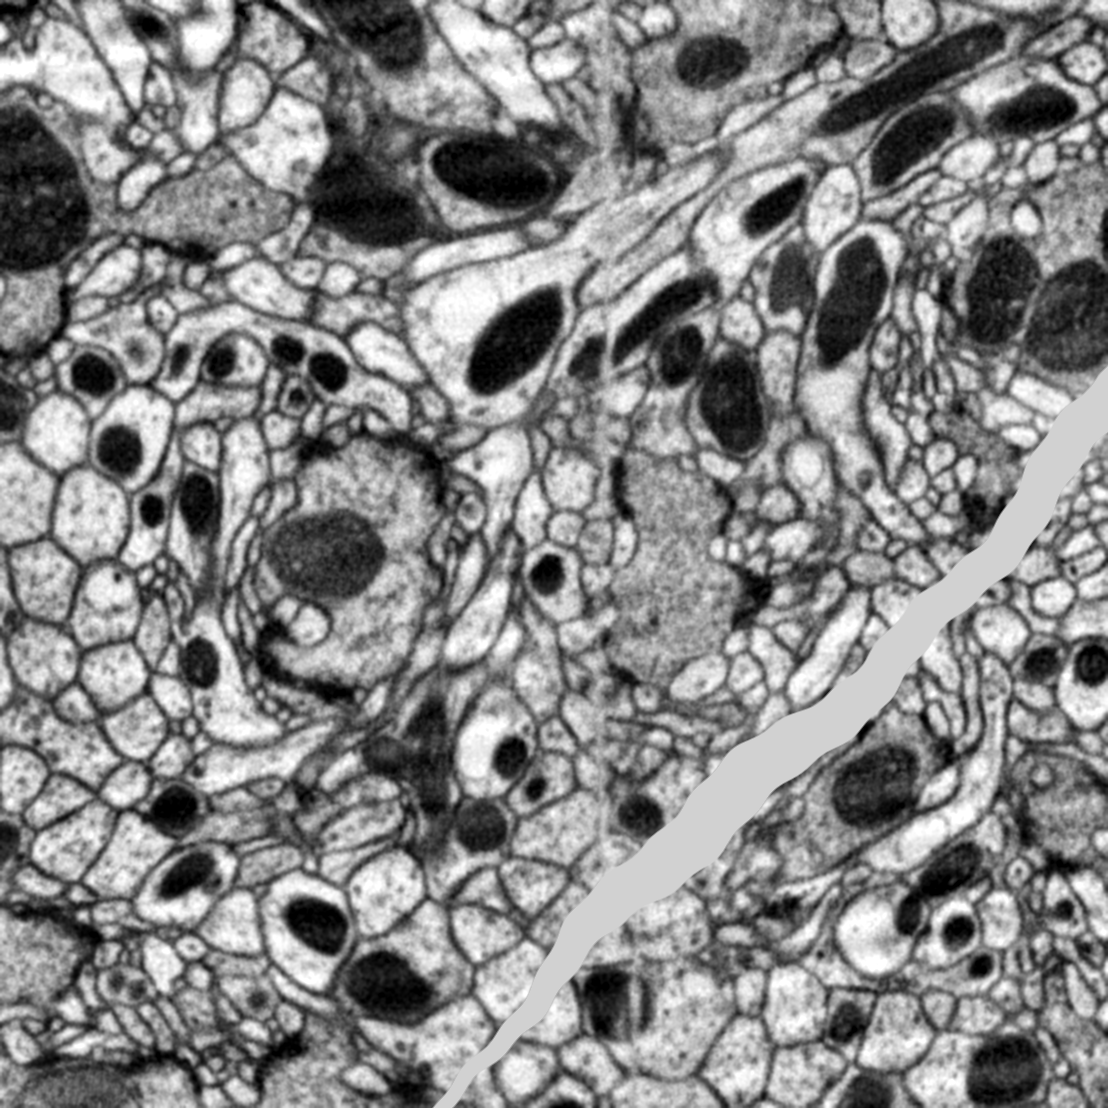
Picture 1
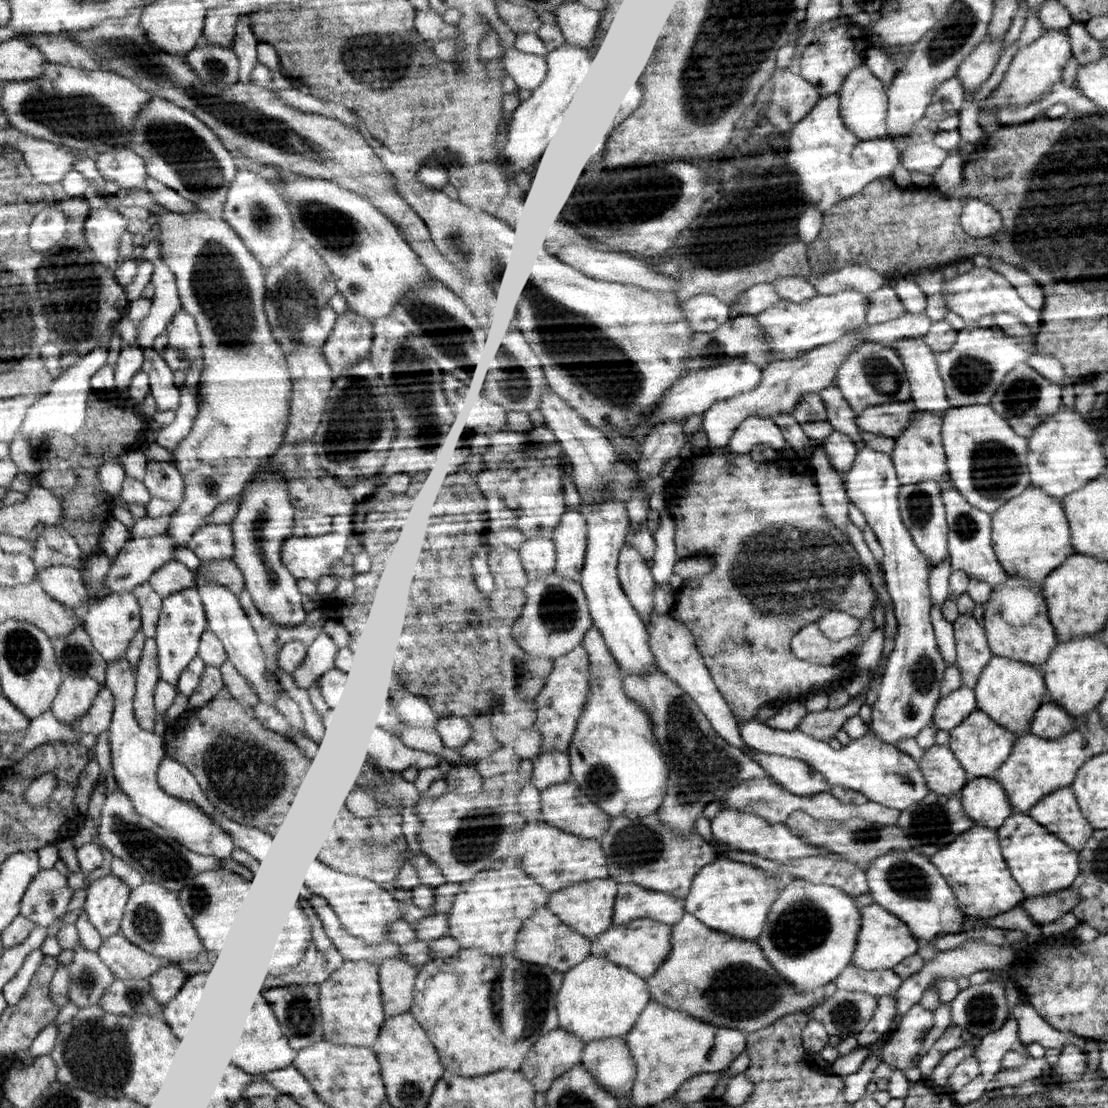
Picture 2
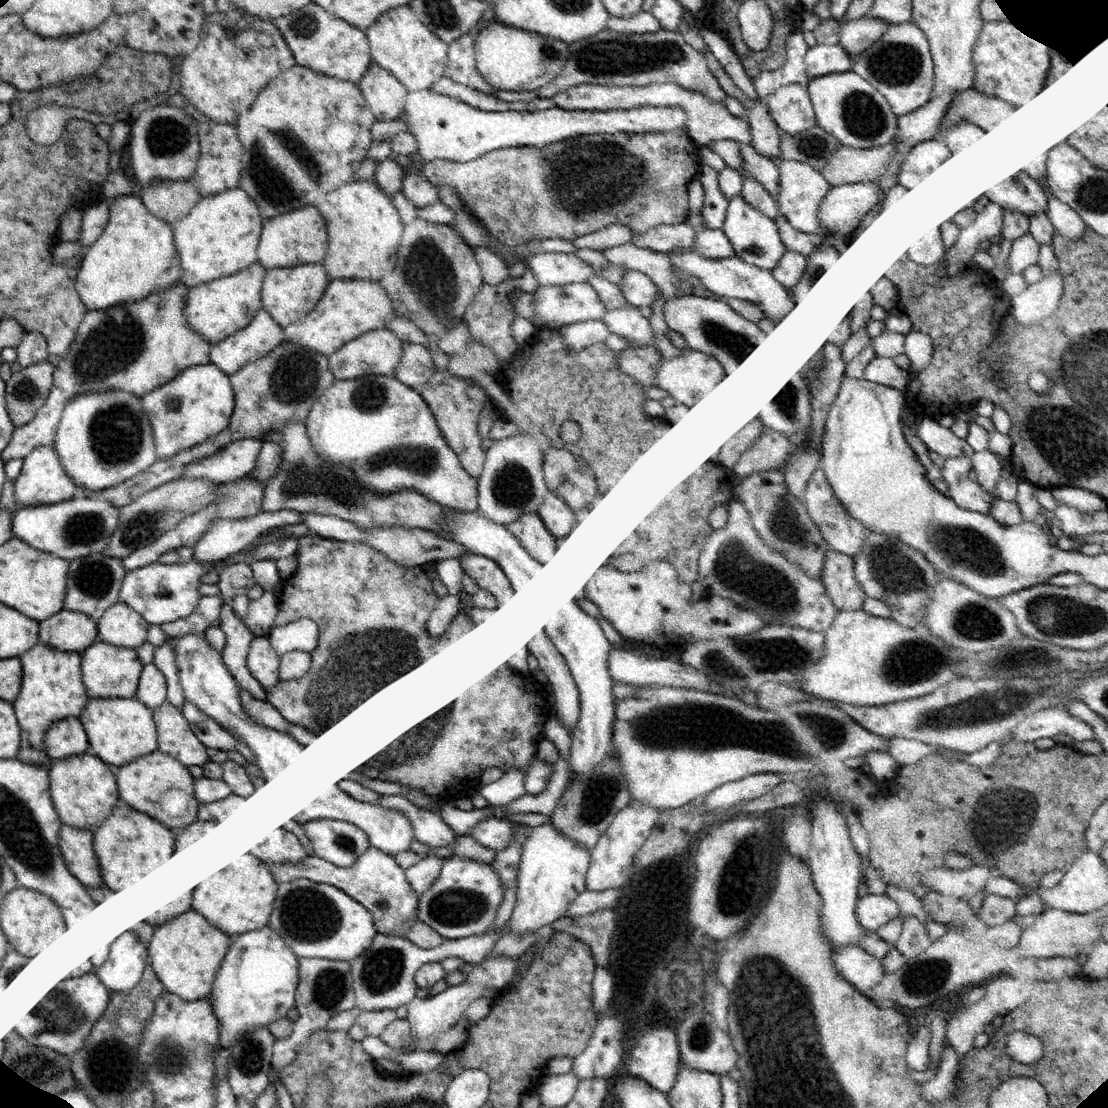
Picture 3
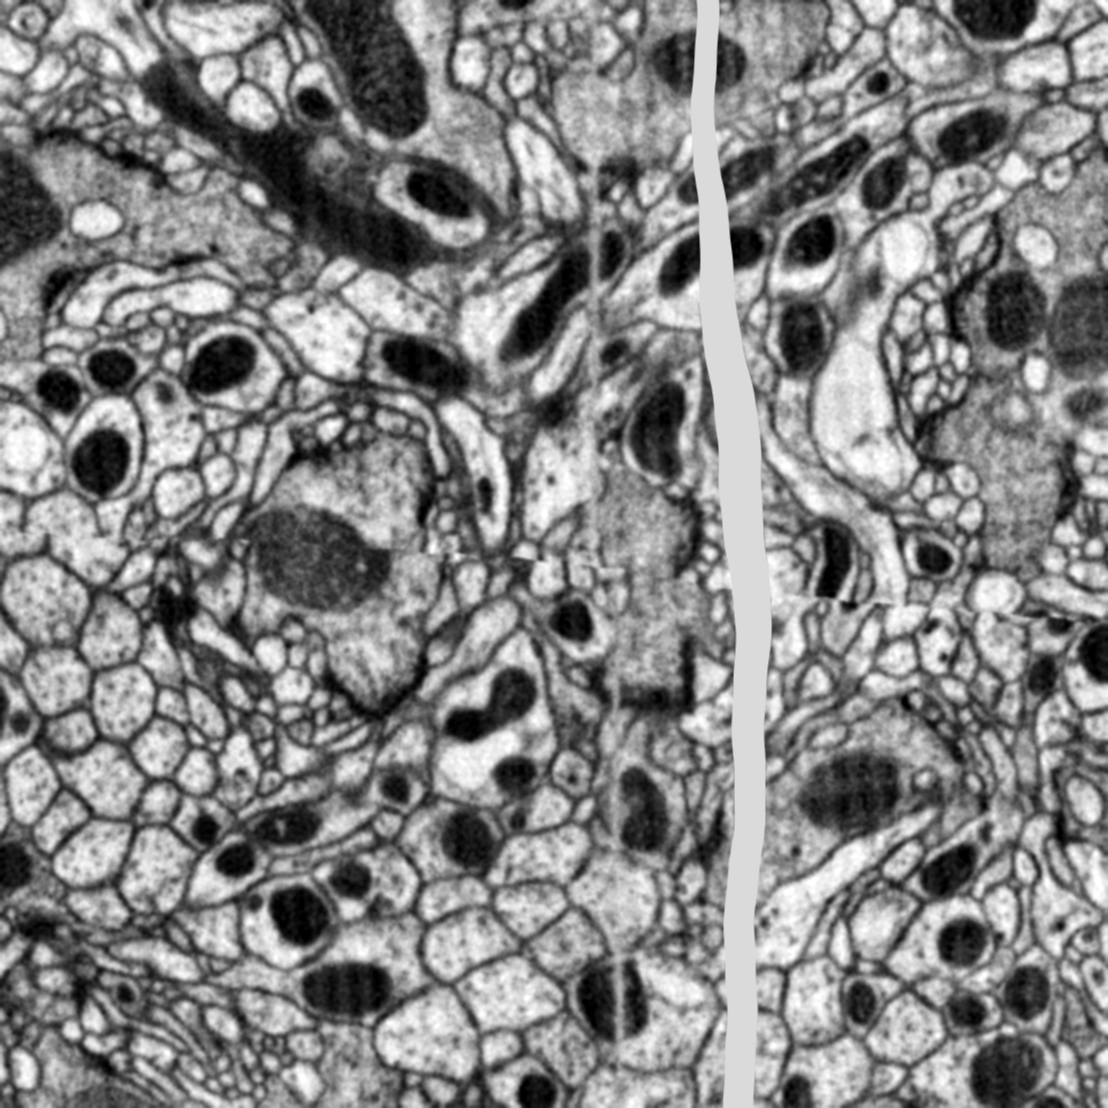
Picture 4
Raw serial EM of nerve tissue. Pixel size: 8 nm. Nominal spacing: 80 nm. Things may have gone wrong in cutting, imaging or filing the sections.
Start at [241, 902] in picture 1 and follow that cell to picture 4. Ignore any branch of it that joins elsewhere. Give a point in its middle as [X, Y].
[215, 932]

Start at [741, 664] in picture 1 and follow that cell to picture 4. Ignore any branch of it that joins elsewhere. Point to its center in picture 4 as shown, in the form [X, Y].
[714, 724]

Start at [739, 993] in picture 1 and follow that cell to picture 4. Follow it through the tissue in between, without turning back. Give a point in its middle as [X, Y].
[767, 991]

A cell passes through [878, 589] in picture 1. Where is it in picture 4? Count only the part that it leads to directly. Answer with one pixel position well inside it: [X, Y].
[939, 641]

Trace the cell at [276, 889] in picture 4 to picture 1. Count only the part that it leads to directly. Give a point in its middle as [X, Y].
[307, 923]

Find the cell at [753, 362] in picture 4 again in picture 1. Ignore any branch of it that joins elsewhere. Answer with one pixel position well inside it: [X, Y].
[741, 322]

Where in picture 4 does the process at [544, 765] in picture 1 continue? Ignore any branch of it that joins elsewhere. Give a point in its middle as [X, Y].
[547, 808]

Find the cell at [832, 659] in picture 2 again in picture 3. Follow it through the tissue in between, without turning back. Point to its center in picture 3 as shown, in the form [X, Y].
[299, 635]

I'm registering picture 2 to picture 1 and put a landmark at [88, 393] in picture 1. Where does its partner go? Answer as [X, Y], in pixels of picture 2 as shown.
[1022, 412]

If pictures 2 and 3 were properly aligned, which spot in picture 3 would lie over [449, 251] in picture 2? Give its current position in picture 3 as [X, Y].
[829, 719]

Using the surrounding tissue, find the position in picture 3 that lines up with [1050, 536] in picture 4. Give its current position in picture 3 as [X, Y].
[943, 252]

